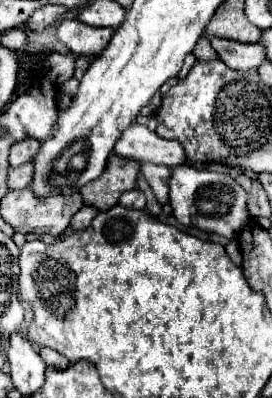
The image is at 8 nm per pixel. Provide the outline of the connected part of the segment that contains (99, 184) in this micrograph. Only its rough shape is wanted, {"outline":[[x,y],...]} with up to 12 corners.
{"outline":[[110,154],[102,176],[82,186],[86,204],[108,210],[136,188],[140,164]]}

